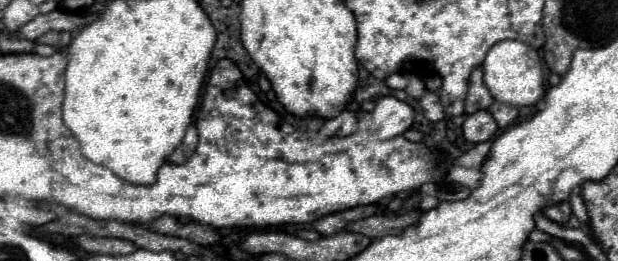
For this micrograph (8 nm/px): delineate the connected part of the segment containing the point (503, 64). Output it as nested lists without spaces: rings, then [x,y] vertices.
[[[500,41],[496,43],[484,63],[484,83],[490,89],[492,97],[500,103],[510,103],[514,107],[522,108],[524,105],[534,105],[542,95],[546,93],[546,86],[543,82],[543,66],[536,49],[522,41]]]

